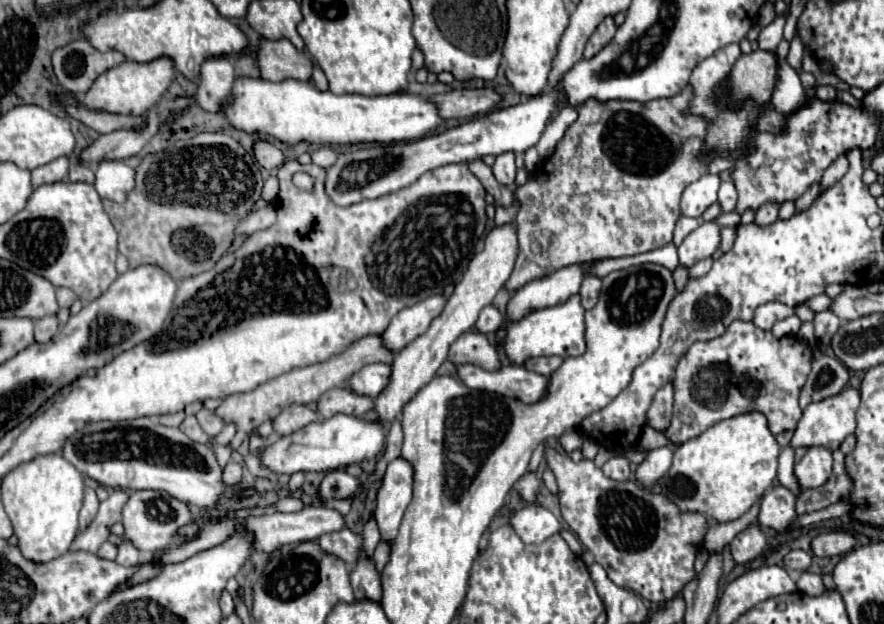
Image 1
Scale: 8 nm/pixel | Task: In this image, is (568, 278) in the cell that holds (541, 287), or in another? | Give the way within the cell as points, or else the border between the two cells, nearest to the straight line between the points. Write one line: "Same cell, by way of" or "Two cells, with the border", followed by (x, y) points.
Same cell, by way of (555, 286)

